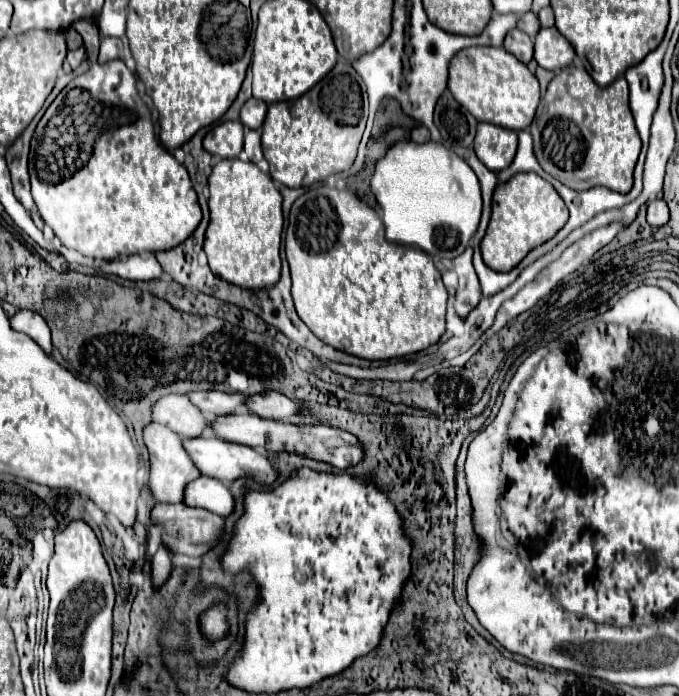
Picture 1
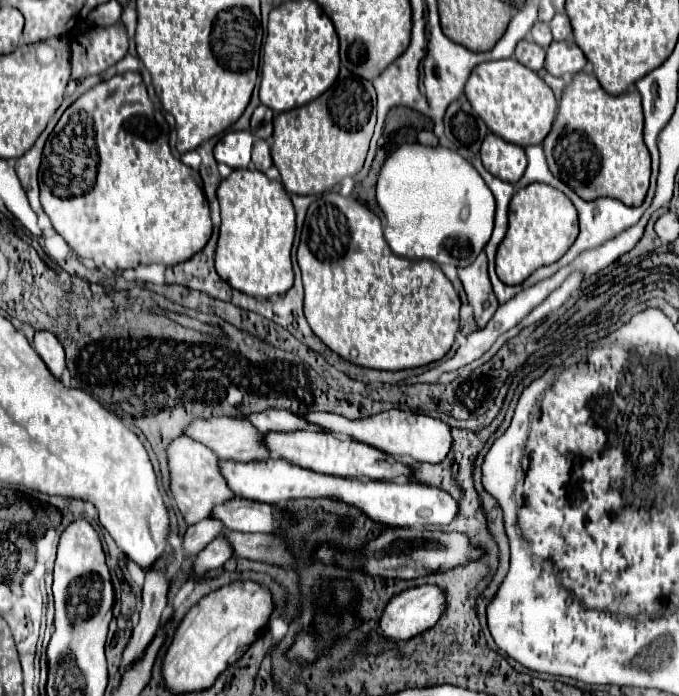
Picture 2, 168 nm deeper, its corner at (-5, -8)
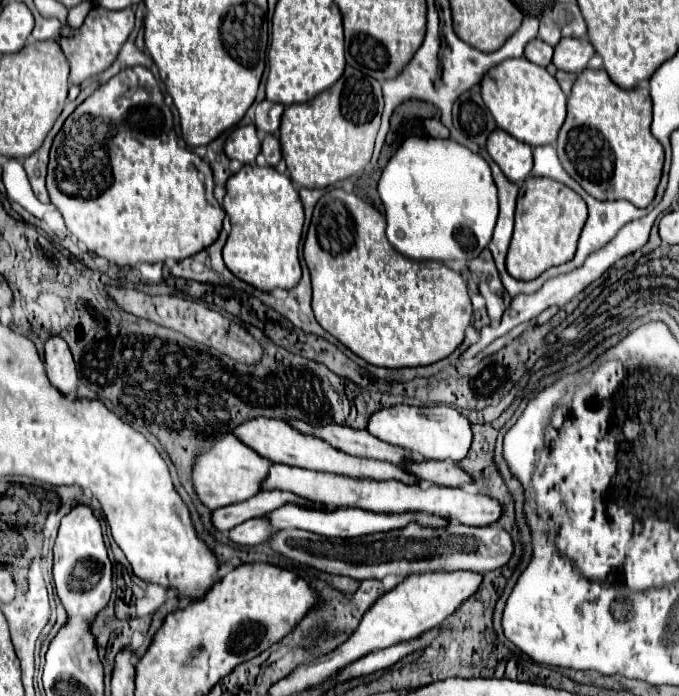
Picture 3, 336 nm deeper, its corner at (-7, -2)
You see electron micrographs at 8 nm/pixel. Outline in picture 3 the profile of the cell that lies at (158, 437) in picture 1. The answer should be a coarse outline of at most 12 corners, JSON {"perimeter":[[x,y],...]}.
{"perimeter":[[233,434],[195,456],[195,494],[209,510],[259,492],[269,460]]}

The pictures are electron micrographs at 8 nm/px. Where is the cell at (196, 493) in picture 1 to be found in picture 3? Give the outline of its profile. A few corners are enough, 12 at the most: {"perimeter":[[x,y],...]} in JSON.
{"perimeter":[[299,508],[267,514],[275,530],[301,528],[357,538],[409,522],[445,526],[429,514],[377,514],[361,508]]}

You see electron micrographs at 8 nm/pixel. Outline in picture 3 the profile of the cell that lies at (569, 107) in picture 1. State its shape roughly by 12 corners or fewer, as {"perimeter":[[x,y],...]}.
{"perimeter":[[585,68],[555,146],[593,198],[647,208],[663,170],[647,86]]}

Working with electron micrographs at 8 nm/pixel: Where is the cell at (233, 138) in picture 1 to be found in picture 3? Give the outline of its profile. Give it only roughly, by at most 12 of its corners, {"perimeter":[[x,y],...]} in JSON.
{"perimeter":[[237,126],[223,150],[241,164],[261,152],[255,126]]}

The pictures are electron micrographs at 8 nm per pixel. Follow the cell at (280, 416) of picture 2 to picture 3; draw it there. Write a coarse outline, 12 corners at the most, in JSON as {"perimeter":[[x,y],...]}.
{"perimeter":[[287,420],[305,436],[319,436],[351,456],[403,464],[403,448],[377,440],[367,430],[325,424],[311,428]]}

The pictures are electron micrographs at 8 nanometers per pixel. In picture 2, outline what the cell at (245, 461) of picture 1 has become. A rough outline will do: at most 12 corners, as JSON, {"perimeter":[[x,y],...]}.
{"perimeter":[[271,458],[221,462],[239,498],[333,498],[381,526],[447,526],[449,492],[359,482]]}

